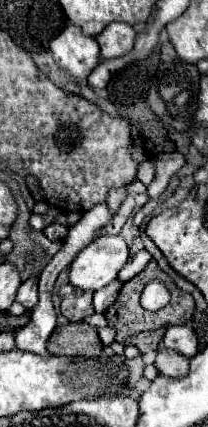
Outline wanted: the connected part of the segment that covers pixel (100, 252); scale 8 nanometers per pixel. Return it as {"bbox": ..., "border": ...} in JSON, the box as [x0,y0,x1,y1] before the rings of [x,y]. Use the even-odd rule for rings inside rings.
{"bbox":[69,235,129,291],"border":[[[101,235],[71,263],[69,283],[79,289],[97,291],[117,277],[127,259],[129,247],[121,235]]]}

